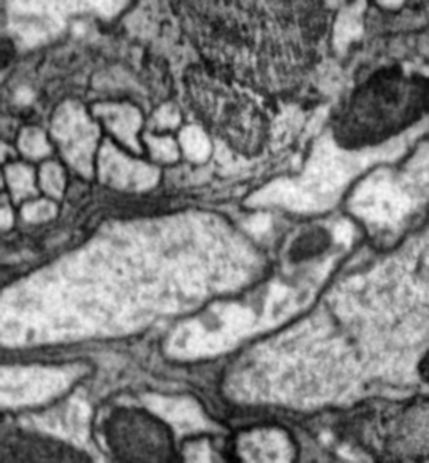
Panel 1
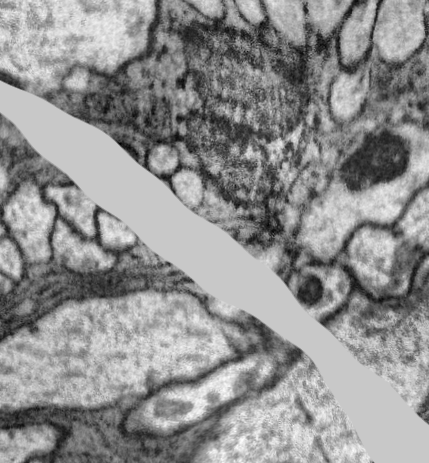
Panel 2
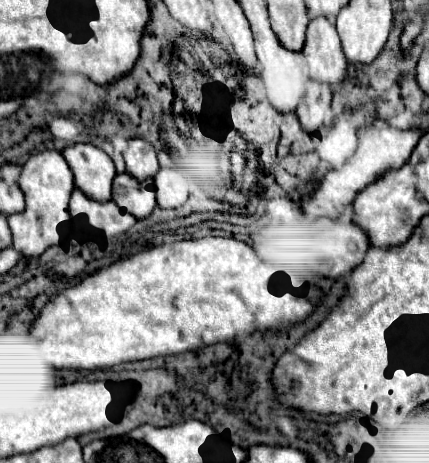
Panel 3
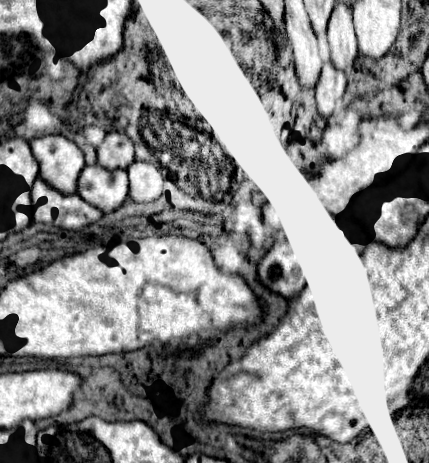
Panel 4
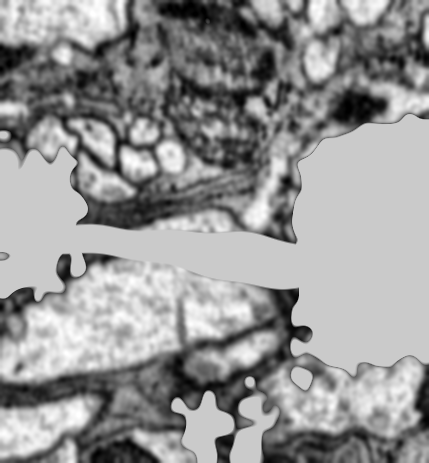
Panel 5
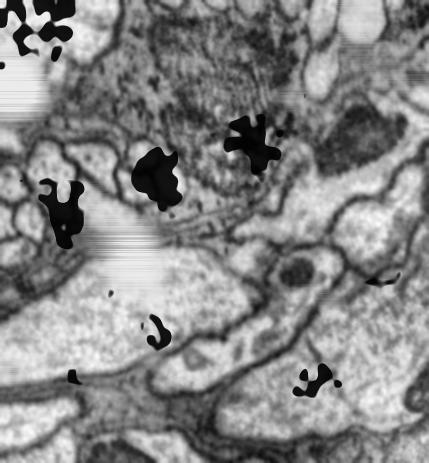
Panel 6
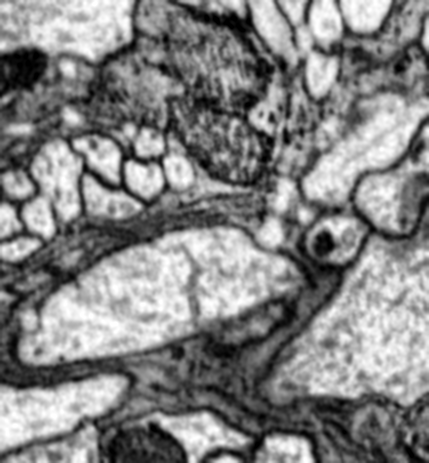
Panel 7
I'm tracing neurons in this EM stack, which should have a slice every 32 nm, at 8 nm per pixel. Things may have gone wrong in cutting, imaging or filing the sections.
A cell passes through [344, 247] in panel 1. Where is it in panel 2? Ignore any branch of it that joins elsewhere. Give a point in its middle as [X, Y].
[316, 292]

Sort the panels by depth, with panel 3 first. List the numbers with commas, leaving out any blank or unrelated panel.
3, 4, 7, 5, 2, 6, 1

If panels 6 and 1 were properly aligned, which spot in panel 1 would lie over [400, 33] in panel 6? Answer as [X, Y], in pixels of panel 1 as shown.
[426, 0]

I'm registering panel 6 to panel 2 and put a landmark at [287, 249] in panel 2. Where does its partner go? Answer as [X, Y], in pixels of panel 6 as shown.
[273, 236]

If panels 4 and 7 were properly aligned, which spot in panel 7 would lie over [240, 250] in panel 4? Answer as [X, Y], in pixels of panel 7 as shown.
[286, 226]

